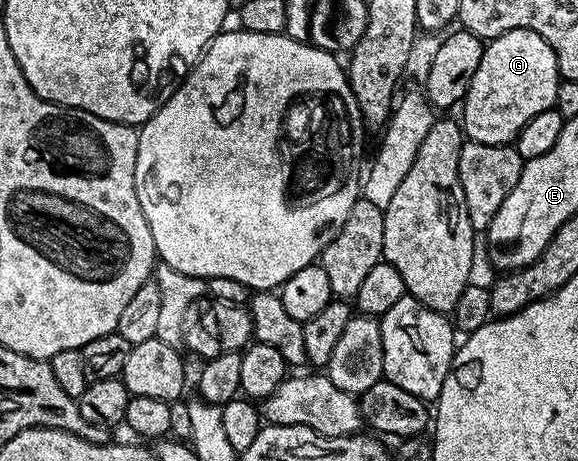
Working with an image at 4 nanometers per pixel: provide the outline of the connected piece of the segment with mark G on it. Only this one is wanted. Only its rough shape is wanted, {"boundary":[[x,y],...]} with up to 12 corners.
{"boundary":[[491,39],[462,103],[467,141],[515,143],[555,107],[554,48]]}

